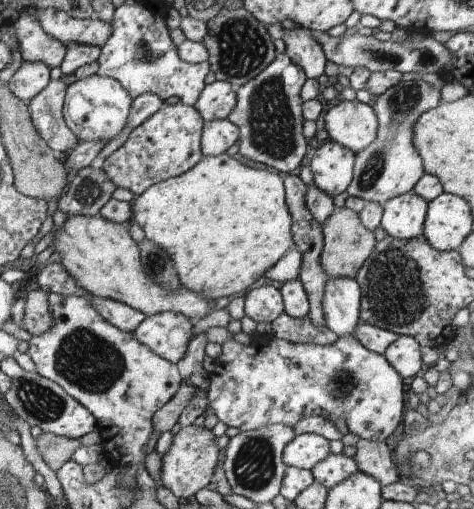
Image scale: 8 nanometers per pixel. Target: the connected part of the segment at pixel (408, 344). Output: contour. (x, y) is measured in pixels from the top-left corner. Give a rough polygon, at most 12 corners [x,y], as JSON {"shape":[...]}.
{"shape":[[398,336],[385,350],[402,378],[421,371],[419,342]]}

